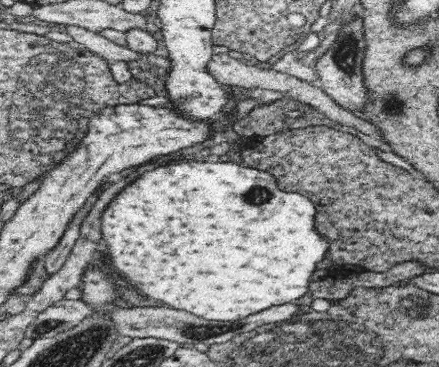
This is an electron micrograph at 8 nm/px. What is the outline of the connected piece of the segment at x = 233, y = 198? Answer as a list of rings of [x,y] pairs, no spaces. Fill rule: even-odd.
[[[185,161],[147,171],[125,187],[103,211],[101,231],[115,267],[147,297],[209,321],[239,321],[307,293],[315,265],[327,253],[327,241],[313,225],[315,213],[308,197],[279,191],[275,177],[265,171],[235,162]],[[257,183],[265,185],[260,196],[255,190],[256,203],[251,203],[247,193],[259,187]]]

